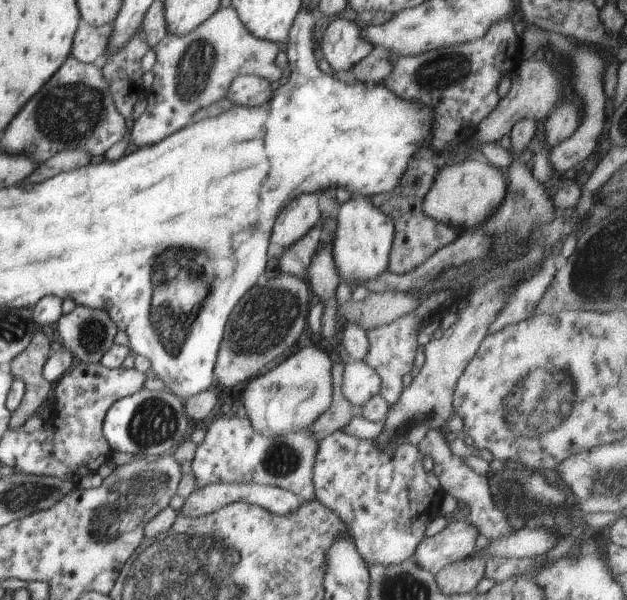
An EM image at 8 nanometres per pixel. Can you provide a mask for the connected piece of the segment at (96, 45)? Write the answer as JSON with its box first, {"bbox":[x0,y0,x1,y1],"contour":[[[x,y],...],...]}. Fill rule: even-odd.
{"bbox":[71,21,112,64],"contour":[[[81,21],[73,39],[71,56],[82,63],[99,64],[108,55],[108,42],[112,30],[112,23],[94,27]]]}

